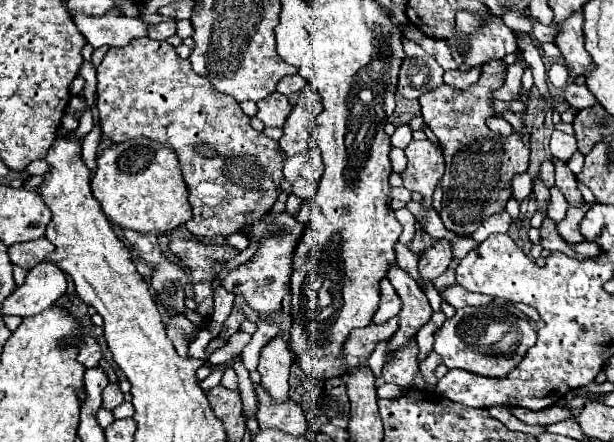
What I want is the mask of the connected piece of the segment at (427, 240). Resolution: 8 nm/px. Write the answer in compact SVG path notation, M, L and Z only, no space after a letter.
M417 224L417 234L415 234L413 242L409 244L409 250L411 250L411 252L415 252L415 254L423 254L425 246L427 246L427 244L431 244L431 242L433 242L433 238L431 238L429 234L425 234L425 232L421 230L421 226Z

